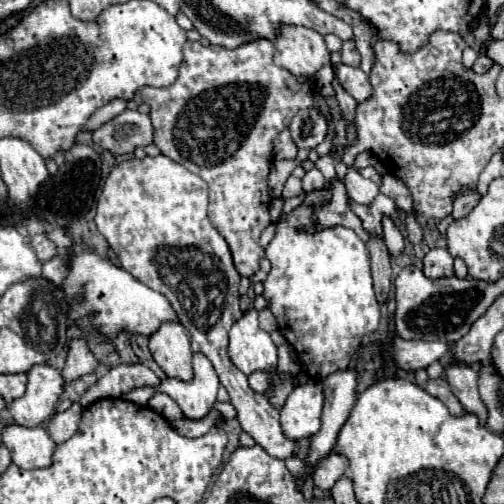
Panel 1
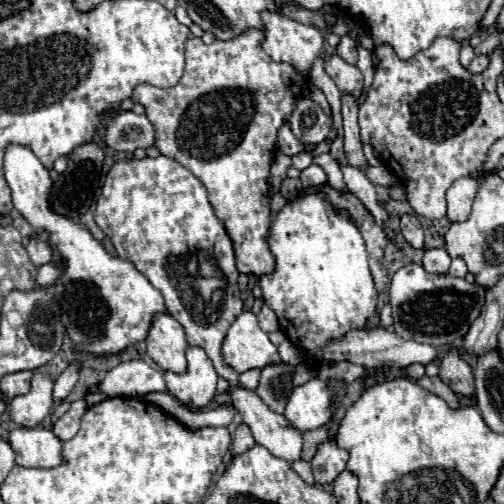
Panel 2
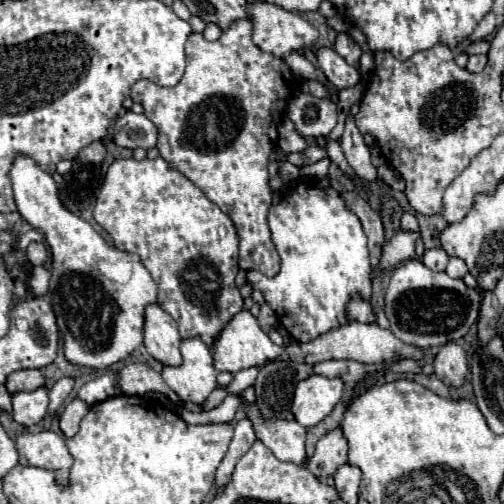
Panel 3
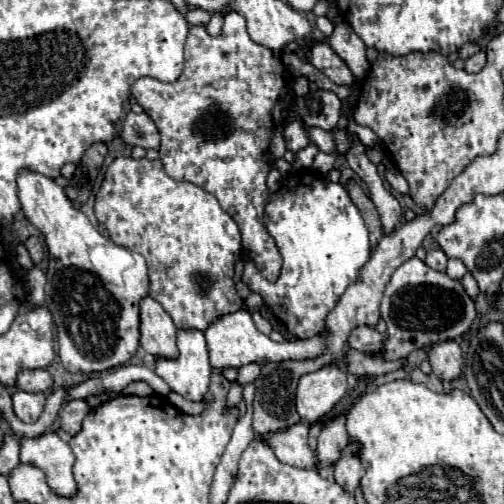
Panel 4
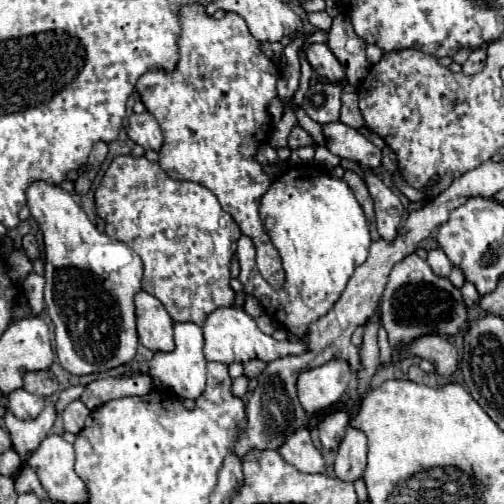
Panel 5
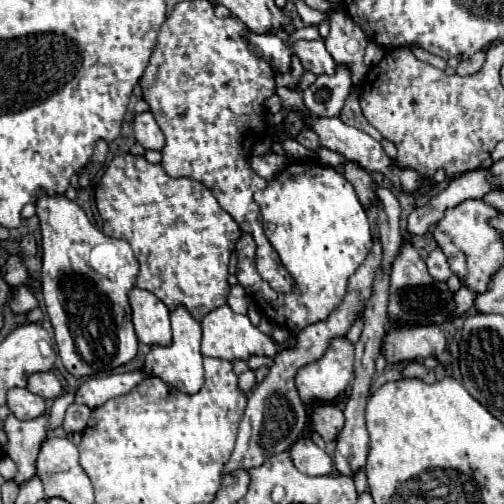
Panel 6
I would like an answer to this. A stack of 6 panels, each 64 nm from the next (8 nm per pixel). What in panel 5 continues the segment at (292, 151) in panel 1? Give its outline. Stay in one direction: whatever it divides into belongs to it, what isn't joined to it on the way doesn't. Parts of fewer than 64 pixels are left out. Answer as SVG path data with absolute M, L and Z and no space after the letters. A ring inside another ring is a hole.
M294 126L294 128L292 128L292 134L290 134L290 138L288 138L288 146L290 146L290 148L300 148L300 146L316 146L316 144L314 144L312 136L310 136L304 128Z

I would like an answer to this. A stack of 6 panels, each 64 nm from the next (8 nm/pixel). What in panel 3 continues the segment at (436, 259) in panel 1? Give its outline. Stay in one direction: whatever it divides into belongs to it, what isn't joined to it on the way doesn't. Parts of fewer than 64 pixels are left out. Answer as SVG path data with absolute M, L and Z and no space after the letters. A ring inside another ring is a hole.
M432 248L432 250L426 250L422 262L424 262L430 270L444 270L446 264L448 264L448 254L446 254L442 248Z

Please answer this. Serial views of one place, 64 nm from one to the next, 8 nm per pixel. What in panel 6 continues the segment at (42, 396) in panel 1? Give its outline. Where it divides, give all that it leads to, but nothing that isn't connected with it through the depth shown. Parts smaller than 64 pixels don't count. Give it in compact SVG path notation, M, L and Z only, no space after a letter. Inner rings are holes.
M10 388L8 390L8 408L20 420L32 420L44 414L44 398L32 394L28 388Z

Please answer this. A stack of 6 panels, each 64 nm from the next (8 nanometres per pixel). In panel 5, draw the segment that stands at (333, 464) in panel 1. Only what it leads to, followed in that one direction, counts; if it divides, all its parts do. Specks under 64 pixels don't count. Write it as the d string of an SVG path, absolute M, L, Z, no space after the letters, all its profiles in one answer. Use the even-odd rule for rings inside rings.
M336 410L336 412L326 414L326 416L320 420L320 424L318 424L322 446L324 446L326 450L336 450L338 444L340 444L340 440L344 438L346 426L348 426L348 414L346 414L346 412Z

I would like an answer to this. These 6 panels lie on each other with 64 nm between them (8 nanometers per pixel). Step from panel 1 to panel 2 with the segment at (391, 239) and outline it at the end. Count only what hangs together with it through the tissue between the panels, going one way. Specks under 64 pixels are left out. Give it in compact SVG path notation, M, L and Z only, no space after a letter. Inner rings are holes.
M342 166L340 168L342 174L344 174L344 182L346 182L346 188L358 196L364 206L374 214L374 218L380 218L384 224L388 220L388 212L380 206L380 202L376 200L376 190L374 190L374 184L358 170L358 168L352 168L352 166Z

